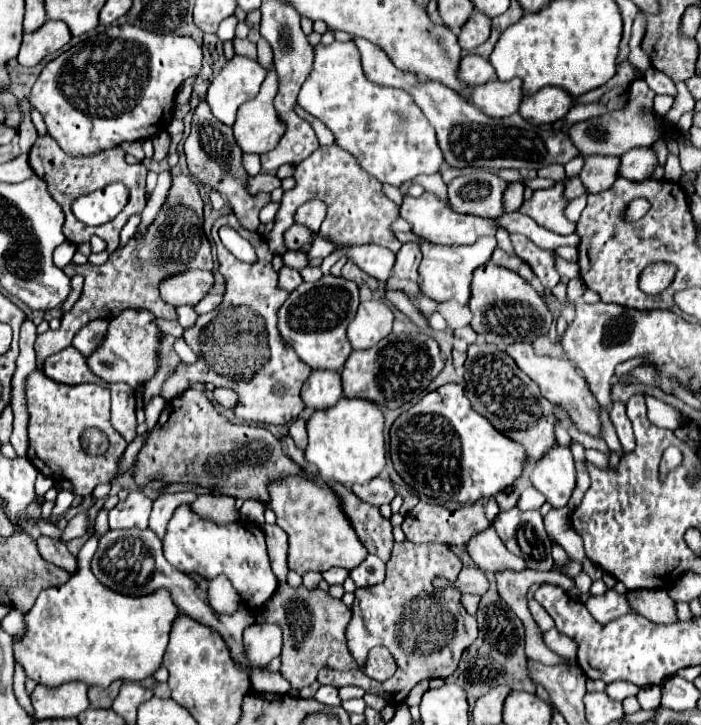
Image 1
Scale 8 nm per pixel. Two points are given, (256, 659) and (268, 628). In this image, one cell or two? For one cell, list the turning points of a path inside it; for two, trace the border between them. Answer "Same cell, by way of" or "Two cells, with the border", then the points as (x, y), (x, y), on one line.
Same cell, by way of (261, 644)

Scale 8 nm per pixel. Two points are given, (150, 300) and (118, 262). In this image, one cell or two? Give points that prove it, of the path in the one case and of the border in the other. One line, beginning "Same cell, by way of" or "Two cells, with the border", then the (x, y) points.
Same cell, by way of (138, 280), (125, 269)

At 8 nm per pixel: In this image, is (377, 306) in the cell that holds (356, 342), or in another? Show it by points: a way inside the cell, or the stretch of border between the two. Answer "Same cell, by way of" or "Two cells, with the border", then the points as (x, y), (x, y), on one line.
Same cell, by way of (357, 342)

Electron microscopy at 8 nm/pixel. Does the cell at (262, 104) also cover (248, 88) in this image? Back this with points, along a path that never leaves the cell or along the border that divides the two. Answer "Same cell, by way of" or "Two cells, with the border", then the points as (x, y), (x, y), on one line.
Two cells, with the border (233, 128), (233, 125), (236, 123), (239, 107), (259, 94), (261, 85), (266, 79), (267, 70)

